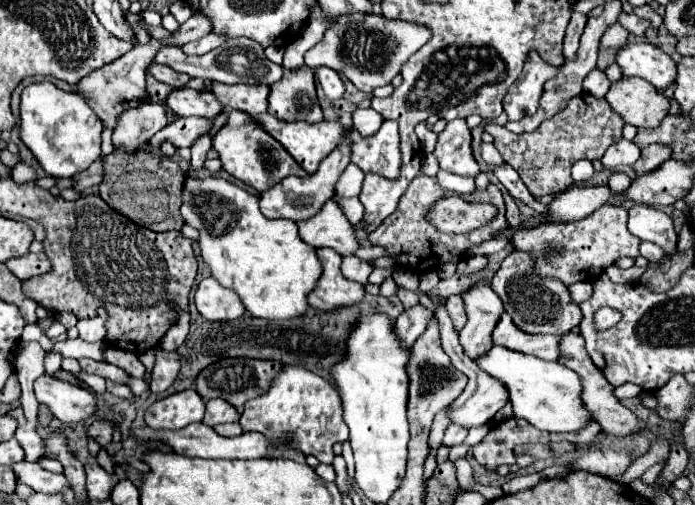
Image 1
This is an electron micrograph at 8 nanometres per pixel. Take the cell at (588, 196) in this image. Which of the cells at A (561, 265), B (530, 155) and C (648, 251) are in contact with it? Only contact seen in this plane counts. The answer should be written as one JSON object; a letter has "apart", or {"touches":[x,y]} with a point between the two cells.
{"A":{"touches":[589,214]},"B":{"touches":[564,189]},"C":"apart"}

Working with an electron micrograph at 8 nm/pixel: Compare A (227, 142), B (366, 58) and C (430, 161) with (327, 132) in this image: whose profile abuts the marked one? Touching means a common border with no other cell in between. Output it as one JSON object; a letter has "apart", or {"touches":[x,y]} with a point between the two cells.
{"A":{"touches":[280,144]},"B":"apart","C":"apart"}

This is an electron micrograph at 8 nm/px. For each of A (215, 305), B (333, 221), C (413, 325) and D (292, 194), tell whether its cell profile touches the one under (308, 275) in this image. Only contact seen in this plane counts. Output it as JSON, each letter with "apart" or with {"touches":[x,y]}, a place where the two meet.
{"A":{"touches":[233,291]},"B":{"touches":[302,239]},"C":"apart","D":{"touches":[273,218]}}

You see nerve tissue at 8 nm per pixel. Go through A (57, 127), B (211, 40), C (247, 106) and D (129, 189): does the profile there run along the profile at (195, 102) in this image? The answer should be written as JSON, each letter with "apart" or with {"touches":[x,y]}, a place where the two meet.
{"A":"apart","B":"apart","C":{"touches":[219,100]},"D":"apart"}

